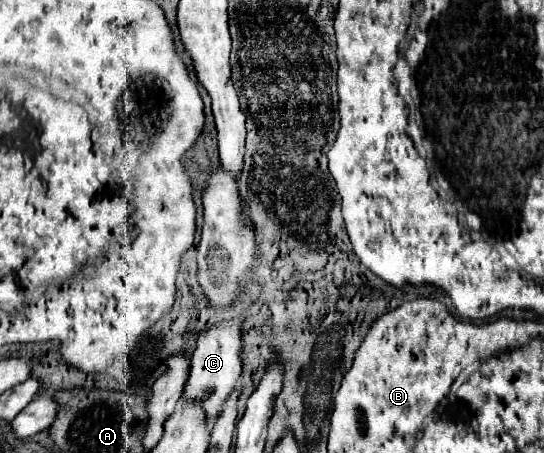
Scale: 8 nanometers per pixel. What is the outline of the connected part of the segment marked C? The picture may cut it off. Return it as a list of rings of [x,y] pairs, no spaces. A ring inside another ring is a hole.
[[[223,320],[213,324],[209,330],[205,330],[199,340],[197,346],[191,354],[191,366],[189,366],[189,376],[185,382],[185,390],[183,396],[185,400],[201,400],[203,394],[209,394],[203,400],[203,408],[205,408],[205,420],[207,426],[213,426],[213,420],[219,416],[221,412],[221,404],[223,400],[233,392],[233,388],[239,382],[241,376],[241,322],[239,320]]]

